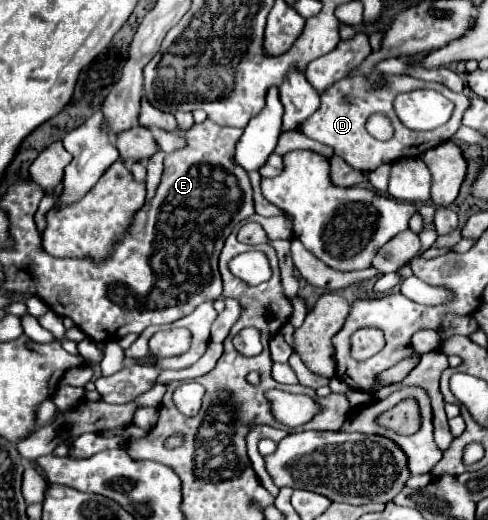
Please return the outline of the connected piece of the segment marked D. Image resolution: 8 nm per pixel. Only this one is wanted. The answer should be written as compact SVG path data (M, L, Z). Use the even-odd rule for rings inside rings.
M353 76L353 78L343 78L343 80L335 82L331 88L327 88L321 94L319 110L311 118L307 118L307 122L303 122L303 126L299 128L305 136L333 146L337 156L341 156L343 160L347 160L347 164L351 164L353 168L363 170L363 172L373 172L373 168L377 168L379 164L395 162L397 158L403 158L403 156L417 158L425 150L447 142L461 126L463 112L469 106L469 98L465 94L451 92L445 84L439 84L439 82L425 82L425 80L417 80L411 76L393 76L391 82L381 88L373 88L373 82L375 82L373 76ZM415 88L439 88L439 92L451 92L451 102L455 102L455 112L453 112L451 122L447 122L443 128L437 128L431 132L411 132L409 128L405 128L393 110L393 100L397 94L411 92ZM375 112L387 114L395 126L395 136L389 142L379 142L365 130L367 118Z

